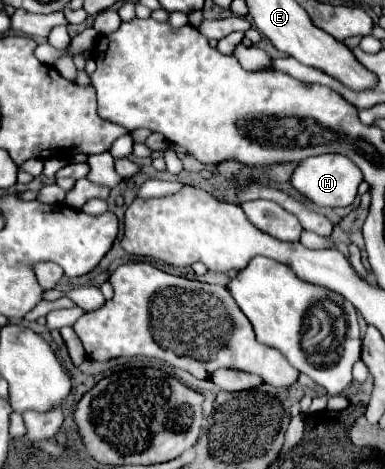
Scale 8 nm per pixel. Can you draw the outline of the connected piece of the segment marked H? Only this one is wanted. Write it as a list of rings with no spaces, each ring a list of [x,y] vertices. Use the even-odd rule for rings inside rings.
[[[321,154],[299,162],[291,174],[291,184],[317,206],[351,206],[363,182],[361,170],[343,154]]]

